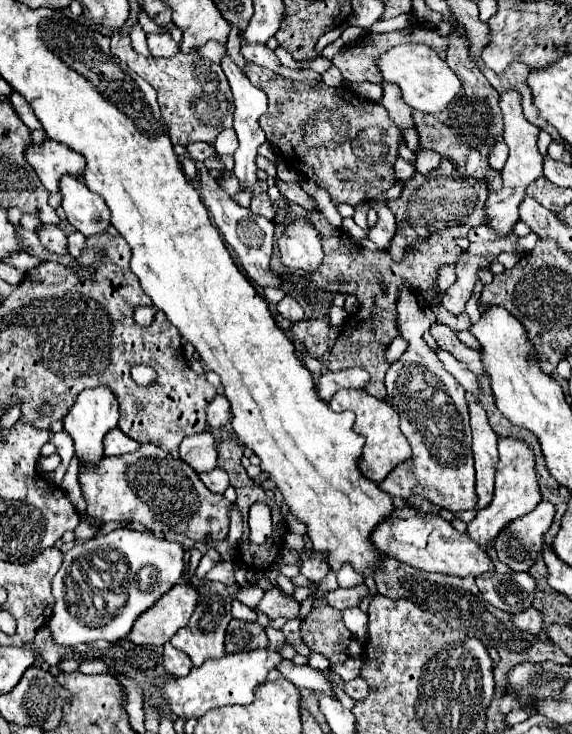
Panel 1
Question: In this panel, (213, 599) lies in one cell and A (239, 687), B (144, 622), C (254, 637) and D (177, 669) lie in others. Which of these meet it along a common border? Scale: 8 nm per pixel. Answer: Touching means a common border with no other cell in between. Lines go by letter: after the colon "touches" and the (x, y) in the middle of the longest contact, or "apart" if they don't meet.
A: touches (207, 659)
B: touches (191, 613)
C: touches (225, 635)
D: touches (182, 651)

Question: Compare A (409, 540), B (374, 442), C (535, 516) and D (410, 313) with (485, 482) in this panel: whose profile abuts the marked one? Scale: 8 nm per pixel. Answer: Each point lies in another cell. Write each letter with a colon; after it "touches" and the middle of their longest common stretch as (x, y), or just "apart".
A: apart
B: apart
C: apart
D: touches (472, 452)

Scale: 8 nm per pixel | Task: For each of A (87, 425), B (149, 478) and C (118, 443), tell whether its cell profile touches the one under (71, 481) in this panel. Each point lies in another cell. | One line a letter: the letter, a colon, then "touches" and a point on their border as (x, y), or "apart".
A: touches (78, 458)
B: touches (80, 488)
C: apart

